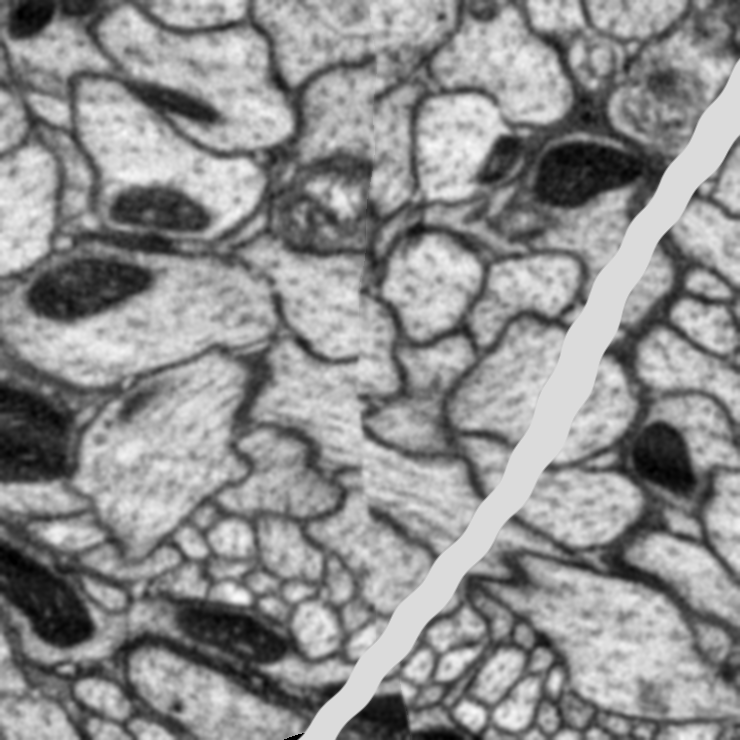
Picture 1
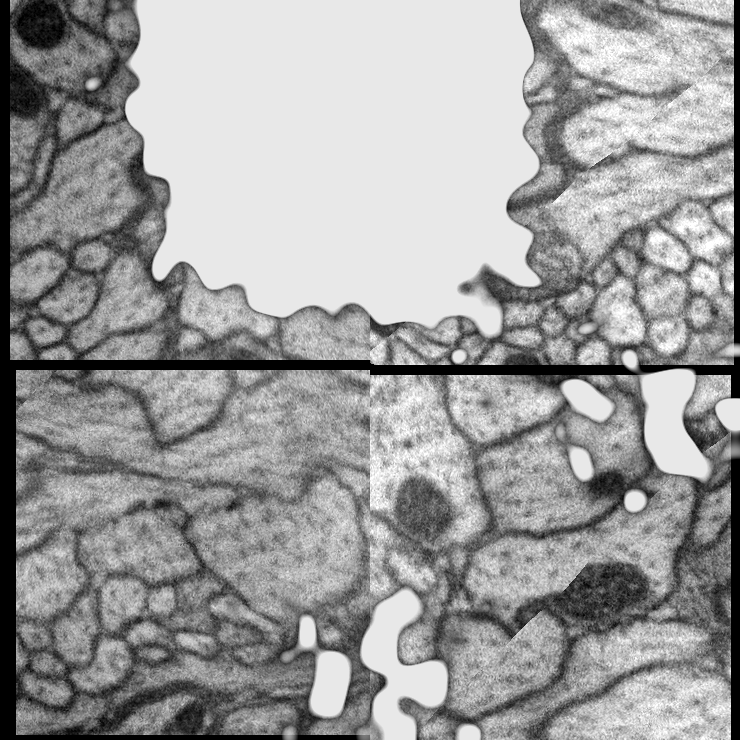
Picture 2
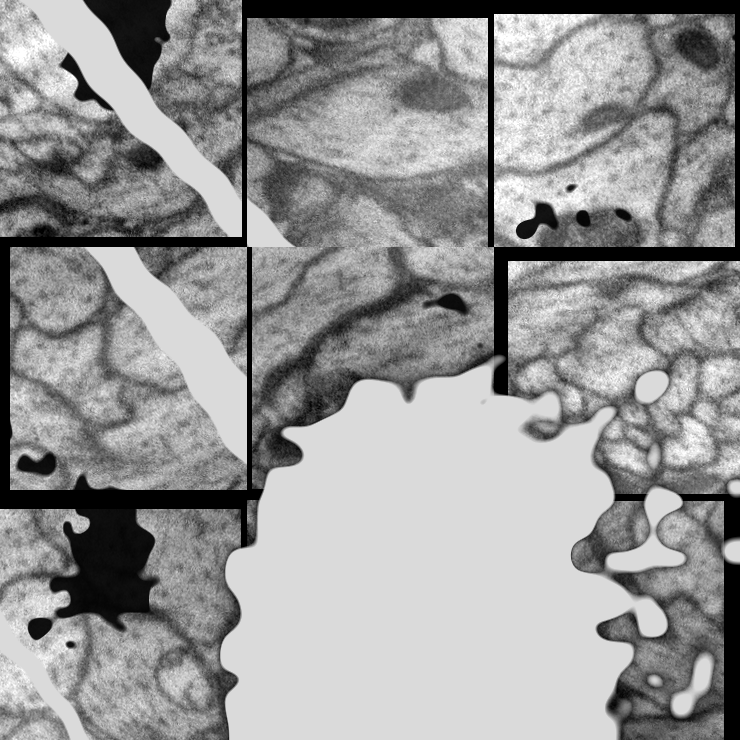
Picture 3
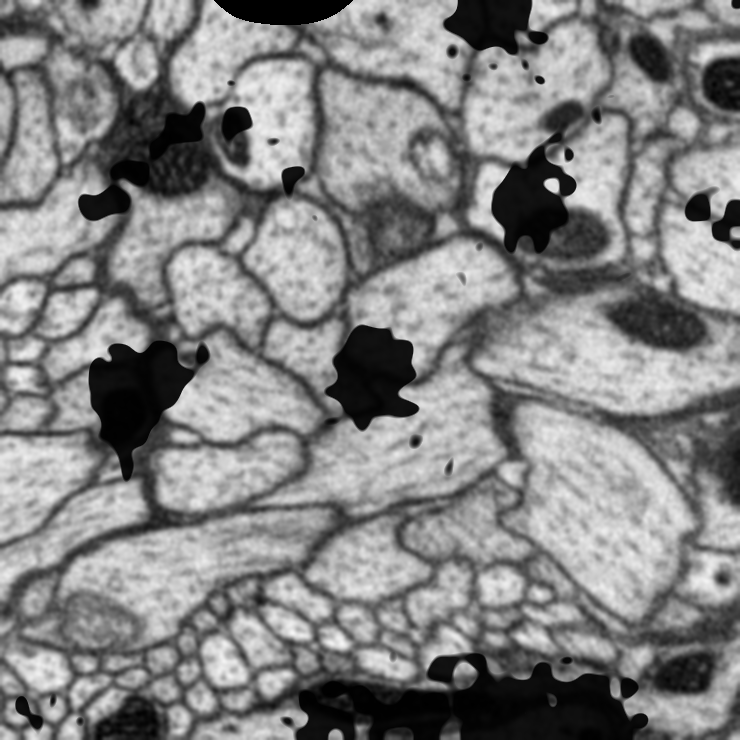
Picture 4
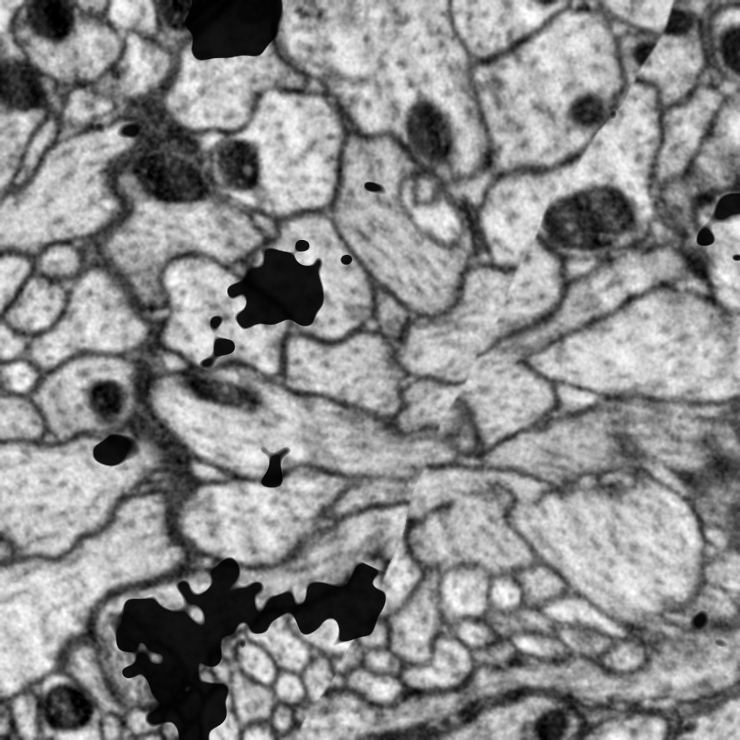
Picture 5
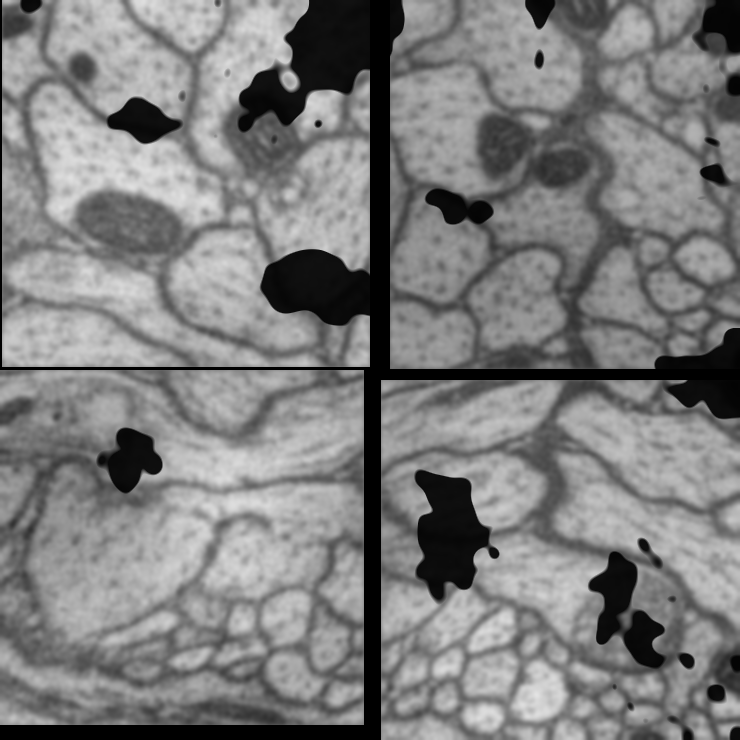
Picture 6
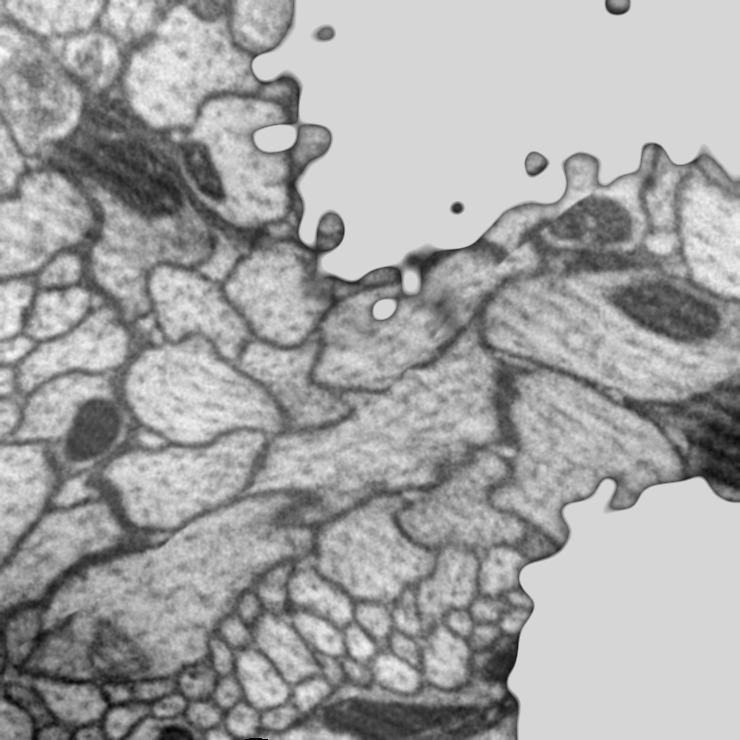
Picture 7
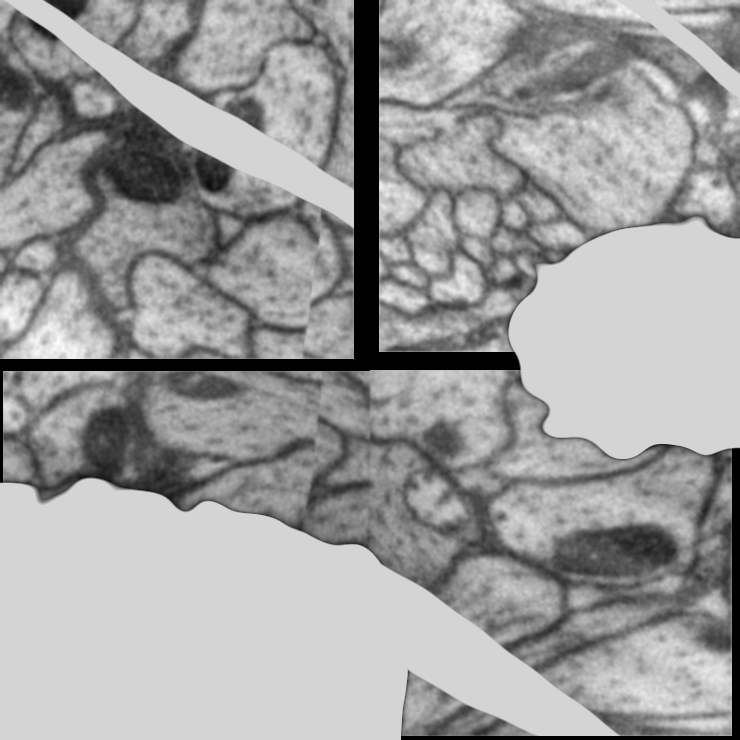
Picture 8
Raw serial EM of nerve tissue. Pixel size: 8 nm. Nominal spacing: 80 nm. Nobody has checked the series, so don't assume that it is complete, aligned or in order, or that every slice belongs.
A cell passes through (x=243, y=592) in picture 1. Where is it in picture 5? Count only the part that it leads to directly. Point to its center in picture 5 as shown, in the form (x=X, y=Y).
(x=547, y=648)

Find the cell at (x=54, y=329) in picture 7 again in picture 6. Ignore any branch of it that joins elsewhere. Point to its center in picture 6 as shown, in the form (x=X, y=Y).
(x=672, y=292)

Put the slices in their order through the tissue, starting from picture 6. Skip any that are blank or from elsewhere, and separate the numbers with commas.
6, 2, 5, 8, 3, 4, 7, 1

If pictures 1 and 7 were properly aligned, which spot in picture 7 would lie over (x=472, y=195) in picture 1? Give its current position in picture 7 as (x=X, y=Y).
(x=228, y=214)

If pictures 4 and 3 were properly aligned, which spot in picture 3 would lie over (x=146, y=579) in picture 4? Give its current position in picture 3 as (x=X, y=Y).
(x=393, y=360)

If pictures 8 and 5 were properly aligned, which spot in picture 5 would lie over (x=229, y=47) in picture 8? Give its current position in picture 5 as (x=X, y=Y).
(x=208, y=93)

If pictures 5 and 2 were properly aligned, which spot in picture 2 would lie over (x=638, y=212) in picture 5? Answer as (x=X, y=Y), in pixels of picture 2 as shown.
(x=647, y=590)

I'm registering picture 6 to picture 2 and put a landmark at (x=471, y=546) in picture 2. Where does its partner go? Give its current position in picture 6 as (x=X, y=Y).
(x=219, y=161)

